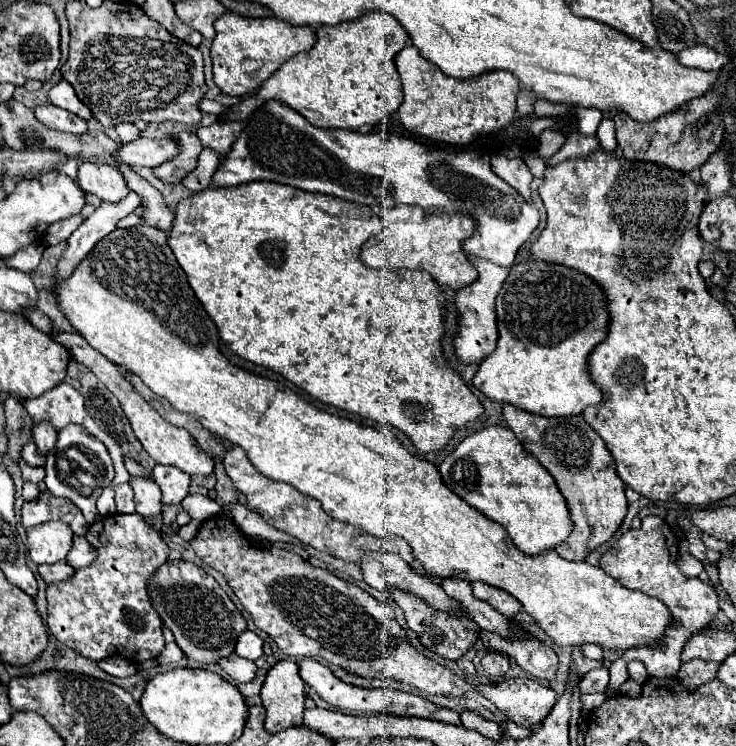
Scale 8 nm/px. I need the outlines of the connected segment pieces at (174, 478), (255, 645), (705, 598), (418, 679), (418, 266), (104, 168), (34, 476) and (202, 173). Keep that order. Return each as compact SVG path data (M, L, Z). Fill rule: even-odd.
M156 464L152 470L152 480L162 490L164 504L180 504L190 488L190 476L180 472L176 466L162 466Z
M250 630L242 632L242 636L238 636L236 642L236 654L248 660L258 660L262 656L262 638Z
M646 516L642 520L642 526L638 530L628 530L622 534L622 538L602 554L600 558L600 568L620 580L626 588L644 592L652 598L658 598L662 604L666 604L672 624L666 628L664 640L654 644L654 648L630 648L626 650L618 660L612 662L610 666L610 682L608 690L620 690L620 684L628 678L626 674L626 664L630 660L642 660L646 664L646 670L650 676L656 678L670 678L676 676L680 670L680 648L684 648L684 642L696 634L698 630L706 628L708 622L716 616L718 612L718 596L710 584L706 584L700 578L690 578L684 576L678 570L678 556L680 556L680 544L678 536L674 530L668 526L666 520L658 516Z
M222 514L206 520L190 546L202 562L224 574L258 630L266 632L284 654L324 658L350 674L398 680L426 694L462 696L460 676L418 652L396 622L394 610L356 584L312 566L290 550L246 548L240 528Z
M412 204L382 207L379 216L384 222L382 232L372 236L360 252L360 258L366 266L390 270L426 270L442 288L452 290L460 290L476 280L478 272L462 250L462 242L474 232L474 220L470 216L460 212L422 212L420 206Z
M82 162L77 176L78 185L84 192L98 196L104 202L118 202L130 192L122 172L110 164Z
M20 460L20 472L22 472L22 478L24 480L28 480L28 482L34 482L34 484L38 484L38 482L42 482L44 480L44 468L30 468L24 460Z
M204 148L202 154L200 154L200 158L198 158L198 166L182 180L182 186L188 188L190 192L198 192L198 190L208 188L212 184L214 172L216 172L216 168L220 164L218 154L214 150L210 150L210 148ZM200 158L206 158L206 162L200 164Z

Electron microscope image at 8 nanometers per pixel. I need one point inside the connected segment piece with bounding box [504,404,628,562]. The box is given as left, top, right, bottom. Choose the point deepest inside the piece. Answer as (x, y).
(583, 468)

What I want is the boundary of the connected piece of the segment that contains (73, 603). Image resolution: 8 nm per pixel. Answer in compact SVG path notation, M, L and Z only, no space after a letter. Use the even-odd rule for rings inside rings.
M112 514L98 518L94 524L90 524L86 540L96 548L96 560L88 568L76 570L76 574L66 580L66 584L52 584L46 588L48 626L52 634L90 660L124 656L126 660L140 664L144 660L156 658L166 642L162 636L162 620L158 612L154 612L146 592L146 580L168 560L170 548L160 538L160 534L138 514Z

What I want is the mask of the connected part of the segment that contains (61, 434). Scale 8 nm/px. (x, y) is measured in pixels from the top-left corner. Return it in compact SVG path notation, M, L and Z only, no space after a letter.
M68 424L66 428L58 430L58 442L56 442L56 448L58 448L60 452L64 452L64 450L66 450L66 448L70 448L70 446L78 446L78 448L88 450L88 452L92 452L92 448L94 448L94 452L92 452L92 454L94 454L94 456L98 456L98 458L102 460L102 464L110 464L108 482L114 478L112 458L110 458L110 454L108 454L108 450L106 450L106 446L104 446L96 436L88 434L88 432L84 430L84 426L80 426L80 424Z

